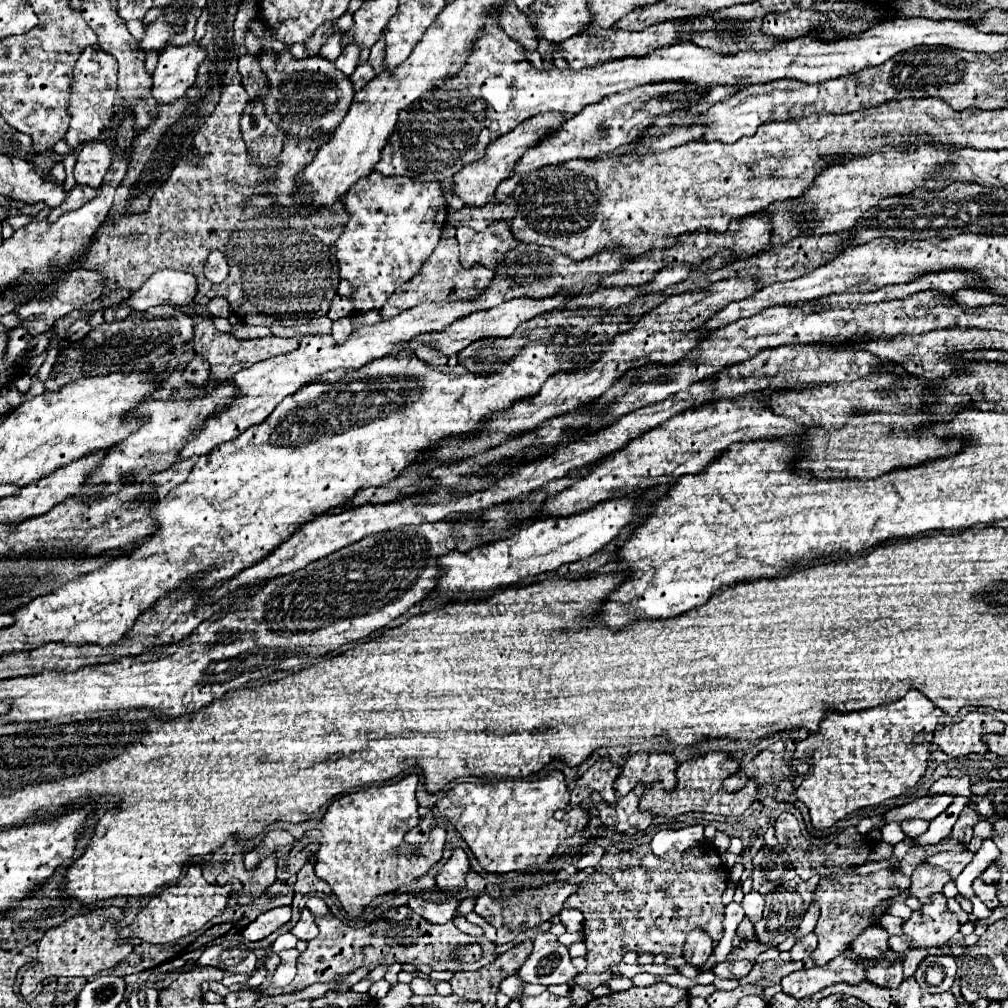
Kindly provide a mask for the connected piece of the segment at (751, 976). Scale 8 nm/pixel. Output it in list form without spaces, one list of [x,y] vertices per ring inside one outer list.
[[[773,960],[769,962],[755,962],[753,968],[747,976],[743,976],[739,980],[739,984],[757,984],[761,988],[767,988],[767,986],[773,986],[773,984],[780,984],[781,978],[795,972],[795,970],[801,970],[805,968],[807,962],[799,960],[799,962],[783,962],[783,964],[777,964]]]

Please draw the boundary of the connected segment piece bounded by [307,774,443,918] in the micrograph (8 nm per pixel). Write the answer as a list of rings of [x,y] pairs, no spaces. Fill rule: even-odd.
[[[409,774],[393,784],[385,784],[379,788],[363,788],[359,792],[349,794],[347,798],[335,798],[329,804],[323,818],[317,822],[317,826],[307,832],[307,836],[313,836],[313,840],[319,842],[315,874],[331,886],[331,890],[341,900],[341,906],[353,918],[359,916],[361,910],[375,896],[385,894],[385,892],[395,892],[405,882],[411,882],[411,880],[423,876],[443,854],[443,846],[429,846],[429,856],[425,858],[419,854],[419,850],[415,846],[411,846],[403,840],[403,834],[419,824],[419,814],[417,814],[419,804],[415,800],[417,782],[419,782],[417,776]]]

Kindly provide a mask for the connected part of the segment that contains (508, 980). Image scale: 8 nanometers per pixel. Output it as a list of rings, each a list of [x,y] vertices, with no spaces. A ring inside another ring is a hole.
[[[513,972],[513,976],[505,976],[505,980],[499,984],[499,992],[503,992],[509,998],[521,998],[523,994],[523,980],[519,980],[519,974]]]

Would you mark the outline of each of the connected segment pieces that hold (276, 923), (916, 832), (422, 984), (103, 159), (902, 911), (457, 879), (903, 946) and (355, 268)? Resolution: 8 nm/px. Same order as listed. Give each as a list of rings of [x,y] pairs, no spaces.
[[[279,906],[279,908],[273,908],[273,910],[263,912],[241,934],[243,934],[245,940],[263,940],[273,930],[277,930],[279,926],[283,926],[285,922],[289,922],[289,918],[291,918],[291,906]]]
[[[903,820],[903,822],[901,822],[901,828],[903,828],[905,836],[917,838],[917,836],[921,836],[923,832],[927,832],[927,822],[923,822],[923,820]]]
[[[413,978],[409,982],[409,986],[415,994],[421,994],[421,996],[423,994],[435,994],[435,984],[431,980],[425,980],[425,978]]]
[[[87,142],[77,154],[75,180],[77,184],[99,188],[109,166],[111,166],[111,146],[107,142]]]
[[[895,902],[888,907],[887,912],[893,916],[900,917],[904,920],[908,920],[913,910],[910,909],[904,903]]]
[[[455,848],[451,858],[441,866],[437,874],[437,886],[441,890],[457,890],[465,886],[465,874],[469,872],[469,860],[467,854],[461,848]]]
[[[897,934],[897,936],[889,936],[889,946],[893,952],[905,952],[911,948],[911,940],[905,934]]]
[[[371,172],[347,192],[343,202],[349,222],[335,242],[339,276],[353,284],[353,306],[357,312],[379,310],[405,280],[419,272],[439,244],[441,228],[447,220],[445,194],[437,180],[387,178]]]

